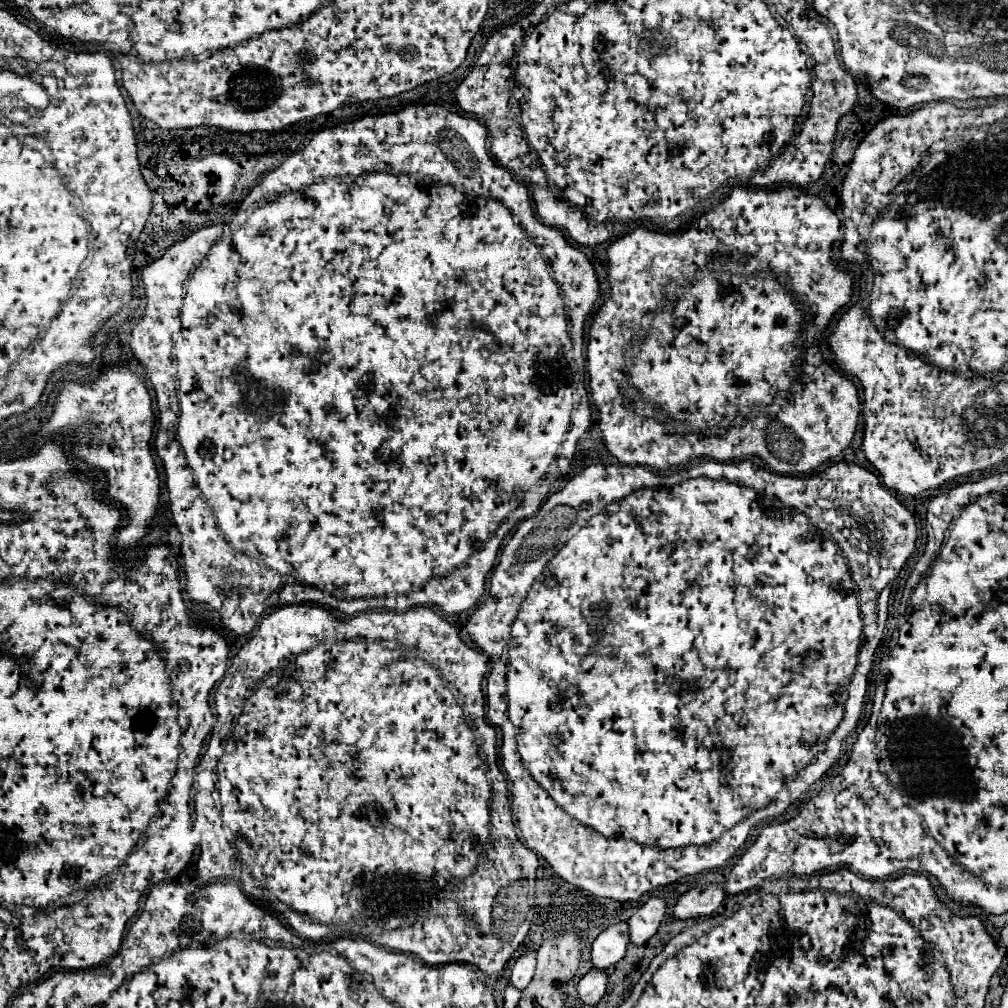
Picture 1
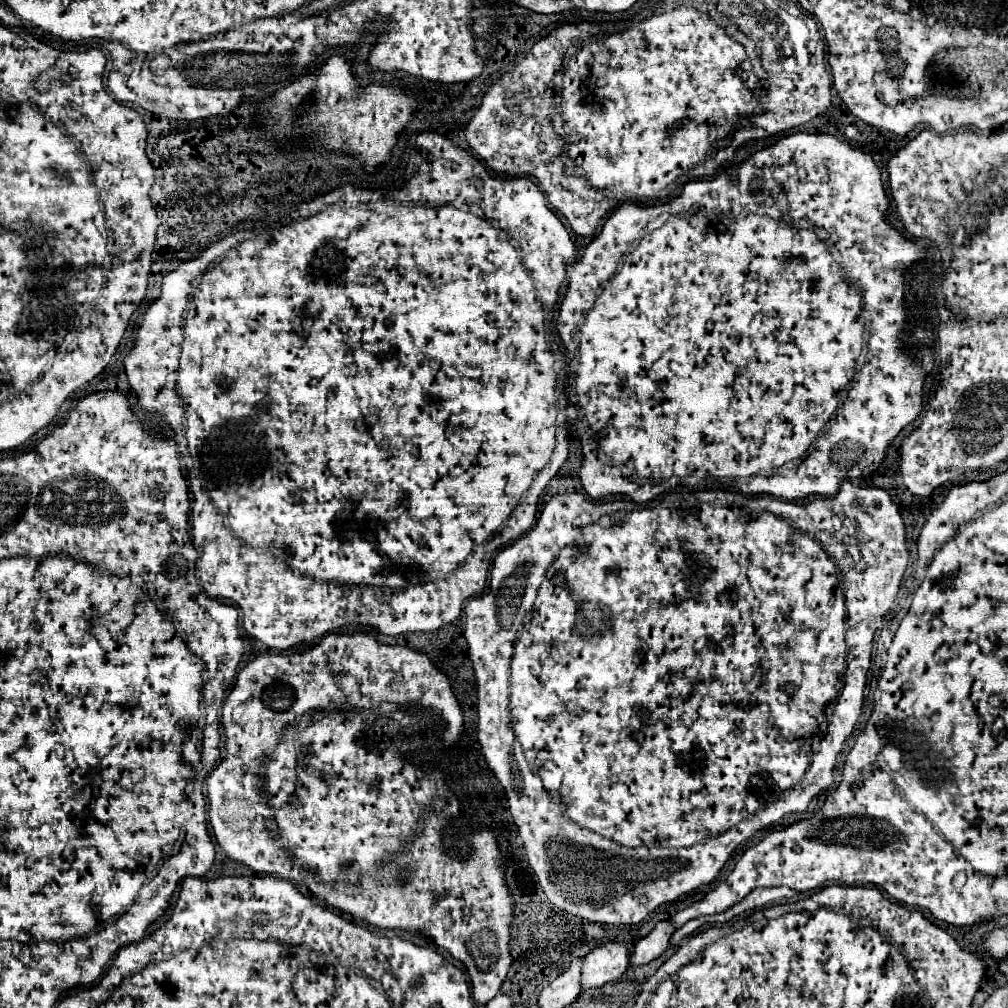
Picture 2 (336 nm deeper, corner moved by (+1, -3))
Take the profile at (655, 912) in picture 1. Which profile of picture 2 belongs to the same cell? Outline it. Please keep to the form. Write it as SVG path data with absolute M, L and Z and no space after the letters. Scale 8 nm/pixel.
M605 942L585 956L583 962L583 988L603 986L617 980L629 968L629 948L623 942Z

